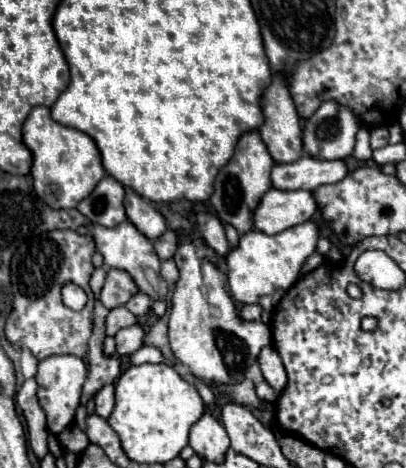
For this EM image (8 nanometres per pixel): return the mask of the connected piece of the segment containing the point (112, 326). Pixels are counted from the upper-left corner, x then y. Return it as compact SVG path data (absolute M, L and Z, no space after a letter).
M125 306L113 308L113 310L109 310L109 314L105 318L105 336L115 336L117 330L127 328L133 322L137 322L137 318Z

